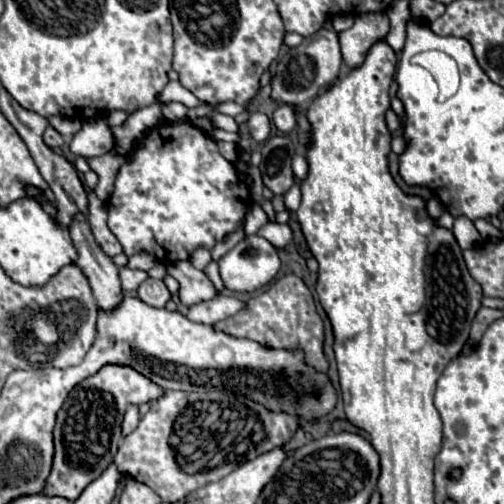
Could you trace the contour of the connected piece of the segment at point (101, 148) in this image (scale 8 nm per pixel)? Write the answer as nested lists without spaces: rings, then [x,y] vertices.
[[[101,117],[83,121],[81,129],[69,141],[71,153],[75,153],[79,157],[85,157],[85,159],[105,155],[113,149],[113,145],[115,145],[113,135],[111,135],[107,123]]]

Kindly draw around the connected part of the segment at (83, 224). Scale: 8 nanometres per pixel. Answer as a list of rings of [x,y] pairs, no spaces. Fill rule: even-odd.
[[[81,213],[73,217],[73,225],[67,225],[67,229],[73,237],[73,247],[77,249],[75,265],[79,269],[85,269],[99,307],[103,311],[113,309],[123,299],[117,265],[111,257],[105,257],[105,253],[101,253],[101,247],[97,245],[89,223],[85,217],[81,217]]]

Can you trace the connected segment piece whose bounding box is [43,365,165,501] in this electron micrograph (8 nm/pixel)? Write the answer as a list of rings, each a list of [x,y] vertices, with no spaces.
[[[105,365],[99,373],[81,381],[81,385],[77,385],[69,393],[57,413],[57,423],[53,431],[53,469],[49,473],[49,481],[45,483],[43,493],[75,501],[81,491],[113,463],[113,457],[121,443],[121,421],[127,405],[155,401],[163,393],[165,391],[159,385],[155,385],[135,369],[123,365]]]

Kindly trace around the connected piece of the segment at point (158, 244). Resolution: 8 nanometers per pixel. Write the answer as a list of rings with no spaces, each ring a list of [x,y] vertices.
[[[189,121],[161,123],[153,127],[131,151],[131,157],[119,167],[115,177],[115,189],[111,193],[109,229],[119,239],[125,255],[141,251],[153,253],[161,263],[175,263],[189,259],[197,247],[213,249],[227,233],[235,231],[245,219],[249,209],[249,189],[239,181],[235,165],[229,163],[219,151],[217,143],[199,127]]]

